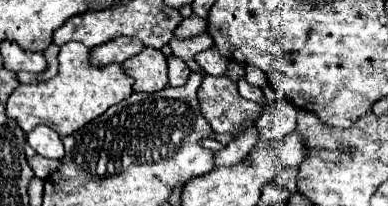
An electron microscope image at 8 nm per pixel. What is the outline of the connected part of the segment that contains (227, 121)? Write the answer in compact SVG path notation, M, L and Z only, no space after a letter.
M205 75L197 91L197 99L203 117L209 121L215 133L231 133L237 137L263 113L261 105L239 95L237 85L229 77L223 77L221 81L219 77Z

